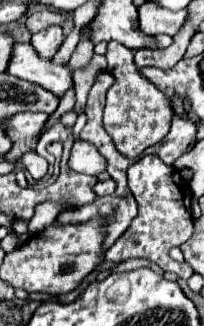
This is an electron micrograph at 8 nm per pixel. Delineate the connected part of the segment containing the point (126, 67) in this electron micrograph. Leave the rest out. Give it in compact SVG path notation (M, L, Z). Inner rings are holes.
M110 42L106 60L108 72L114 74L116 82L108 90L104 106L104 128L120 154L124 154L126 158L138 158L144 154L146 148L162 142L162 138L168 134L172 108L168 98L138 72L138 68L134 66L134 52L130 48L118 42Z

